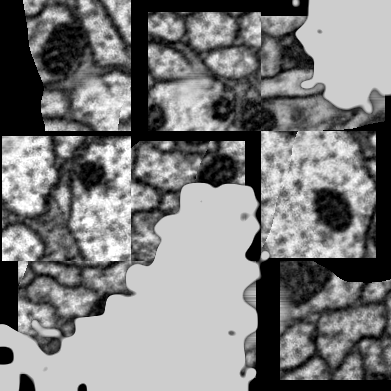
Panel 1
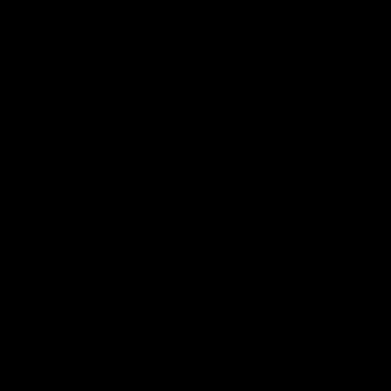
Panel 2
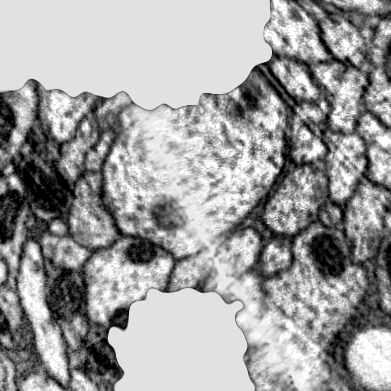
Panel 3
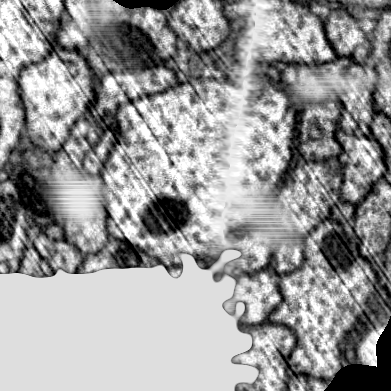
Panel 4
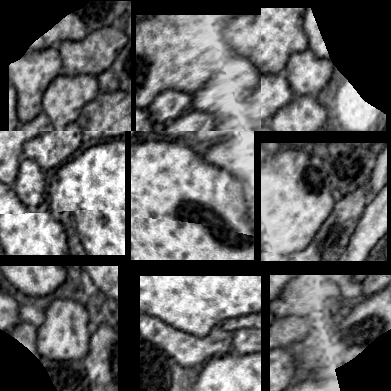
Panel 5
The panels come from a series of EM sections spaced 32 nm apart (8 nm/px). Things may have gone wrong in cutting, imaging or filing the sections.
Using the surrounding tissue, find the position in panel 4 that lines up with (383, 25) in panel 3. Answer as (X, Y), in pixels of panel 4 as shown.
(383, 17)

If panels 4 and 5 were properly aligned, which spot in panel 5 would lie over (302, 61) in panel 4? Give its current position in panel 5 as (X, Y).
(16, 198)

